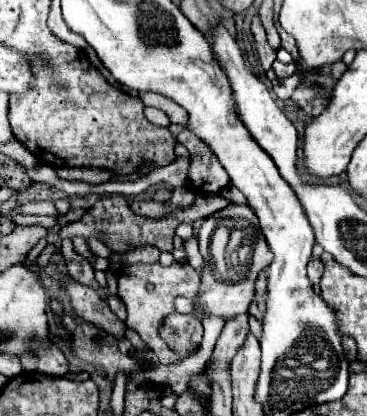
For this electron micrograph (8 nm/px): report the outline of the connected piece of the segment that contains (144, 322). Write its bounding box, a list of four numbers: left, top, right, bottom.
[118,261,199,365]

